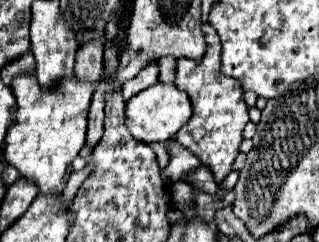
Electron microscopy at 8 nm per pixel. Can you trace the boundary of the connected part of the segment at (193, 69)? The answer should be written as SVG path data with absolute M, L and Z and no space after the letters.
M202 24L204 34L206 34L206 54L200 62L194 60L186 60L180 58L176 62L176 88L184 90L190 96L192 102L192 116L190 120L182 126L182 130L178 130L176 140L188 148L190 152L194 152L204 166L208 166L216 178L216 182L220 184L232 170L232 162L238 156L238 146L242 142L242 130L248 124L248 106L244 102L242 96L242 86L238 84L238 80L228 78L222 74L220 70L220 40L218 34L214 32L214 28L210 28L210 24Z

